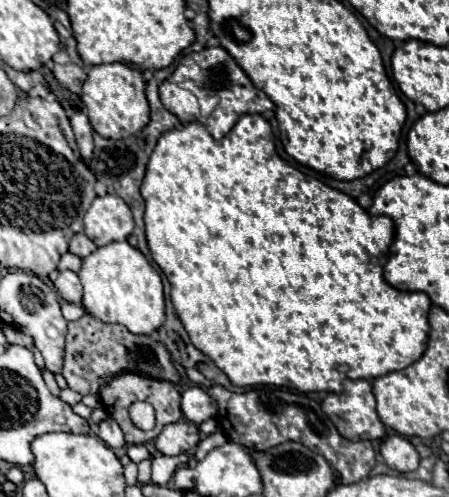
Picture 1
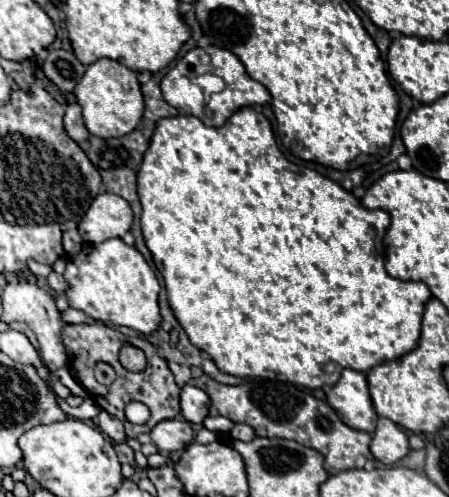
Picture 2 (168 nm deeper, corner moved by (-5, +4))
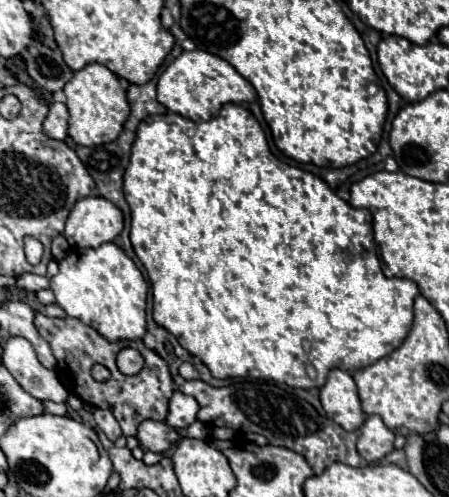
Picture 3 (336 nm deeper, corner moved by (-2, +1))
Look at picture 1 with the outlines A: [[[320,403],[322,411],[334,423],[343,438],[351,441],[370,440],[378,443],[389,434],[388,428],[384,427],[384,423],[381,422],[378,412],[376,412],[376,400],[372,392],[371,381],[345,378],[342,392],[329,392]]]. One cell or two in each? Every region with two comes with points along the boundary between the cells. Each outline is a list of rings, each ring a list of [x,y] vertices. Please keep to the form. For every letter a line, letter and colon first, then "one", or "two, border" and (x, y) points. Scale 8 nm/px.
A: one

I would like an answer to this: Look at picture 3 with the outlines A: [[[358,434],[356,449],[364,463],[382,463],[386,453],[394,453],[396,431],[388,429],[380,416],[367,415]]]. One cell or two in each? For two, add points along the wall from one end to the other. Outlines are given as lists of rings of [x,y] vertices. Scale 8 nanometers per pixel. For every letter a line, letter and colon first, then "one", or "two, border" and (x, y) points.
A: one

